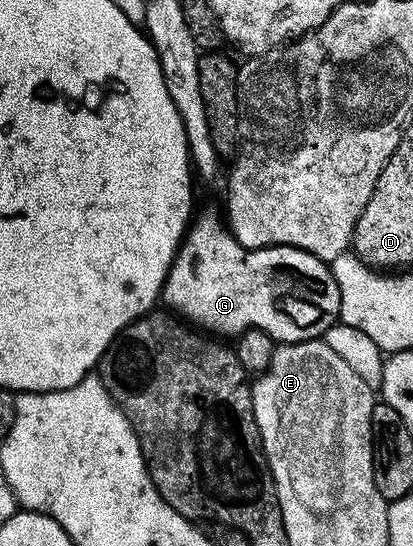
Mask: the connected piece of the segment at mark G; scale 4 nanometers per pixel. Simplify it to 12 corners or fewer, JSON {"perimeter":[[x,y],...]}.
{"perimeter":[[208,211],[161,300],[234,337],[323,338],[331,266],[294,246],[246,248]]}

